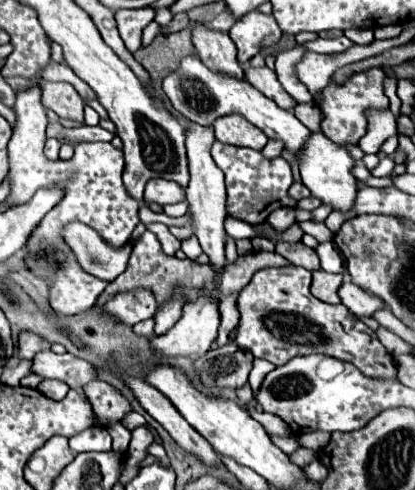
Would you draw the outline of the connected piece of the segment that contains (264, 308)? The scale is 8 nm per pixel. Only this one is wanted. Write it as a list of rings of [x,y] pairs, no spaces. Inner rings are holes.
[[[293,265],[257,271],[249,285],[245,285],[239,293],[237,307],[241,321],[235,343],[273,365],[285,365],[299,355],[323,353],[339,361],[353,363],[367,377],[397,377],[393,357],[389,357],[385,347],[379,343],[375,331],[355,327],[349,333],[345,329],[345,319],[349,317],[347,307],[315,299],[309,291],[309,281],[311,273]]]

